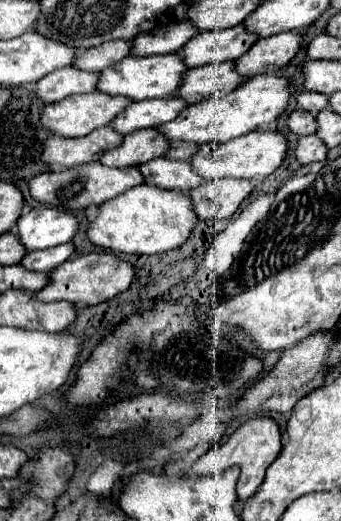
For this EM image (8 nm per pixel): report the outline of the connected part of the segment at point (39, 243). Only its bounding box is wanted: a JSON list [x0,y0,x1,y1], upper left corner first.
[17,207,77,251]

